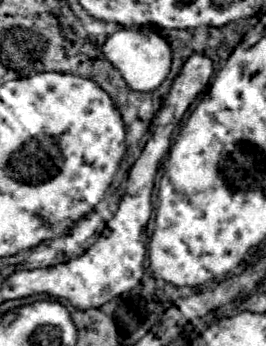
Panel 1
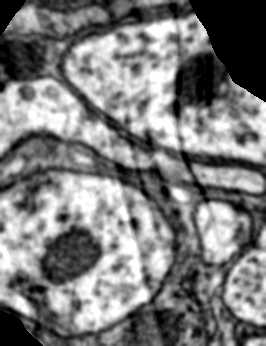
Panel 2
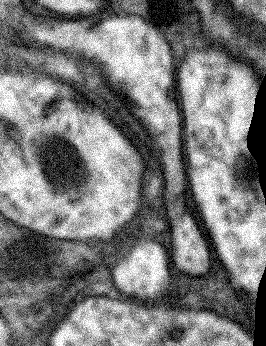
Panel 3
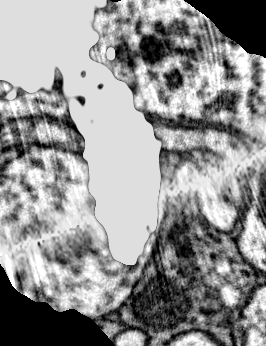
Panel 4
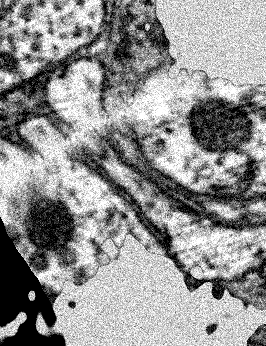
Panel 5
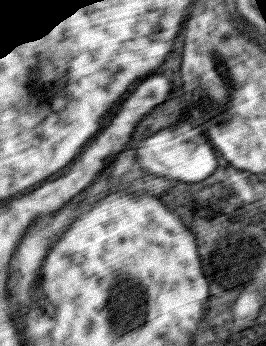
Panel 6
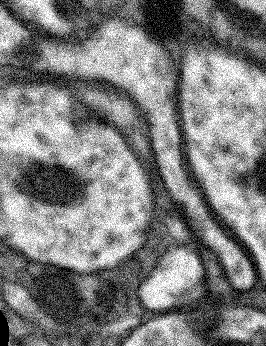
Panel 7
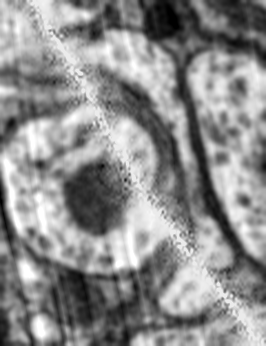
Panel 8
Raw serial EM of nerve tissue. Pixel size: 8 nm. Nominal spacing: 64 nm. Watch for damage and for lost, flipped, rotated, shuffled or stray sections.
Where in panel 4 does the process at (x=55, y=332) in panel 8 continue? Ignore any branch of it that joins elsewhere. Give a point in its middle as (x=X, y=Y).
(x=132, y=342)

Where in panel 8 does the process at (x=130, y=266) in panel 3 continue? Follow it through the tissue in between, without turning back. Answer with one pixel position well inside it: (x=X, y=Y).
(x=192, y=293)

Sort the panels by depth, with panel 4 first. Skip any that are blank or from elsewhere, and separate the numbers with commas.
4, 6, 7, 2, 1, 5, 3, 8

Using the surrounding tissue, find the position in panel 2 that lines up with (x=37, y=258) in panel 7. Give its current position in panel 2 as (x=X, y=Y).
(x=102, y=329)

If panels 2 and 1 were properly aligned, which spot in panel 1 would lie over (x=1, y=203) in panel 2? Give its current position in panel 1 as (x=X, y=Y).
(x=23, y=247)

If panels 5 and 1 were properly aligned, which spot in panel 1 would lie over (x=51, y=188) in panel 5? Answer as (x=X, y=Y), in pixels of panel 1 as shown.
(x=223, y=135)

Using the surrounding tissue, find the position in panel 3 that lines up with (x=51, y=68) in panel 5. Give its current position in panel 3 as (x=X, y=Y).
(x=145, y=298)

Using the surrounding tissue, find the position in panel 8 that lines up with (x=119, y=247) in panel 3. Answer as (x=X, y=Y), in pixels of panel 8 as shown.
(x=155, y=272)

